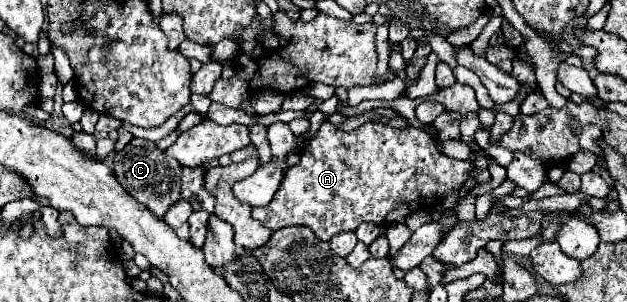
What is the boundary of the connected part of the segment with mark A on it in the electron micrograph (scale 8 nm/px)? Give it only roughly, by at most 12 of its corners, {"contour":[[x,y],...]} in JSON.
{"contour":[[323,121],[267,207],[321,241],[403,223],[473,161],[423,131]]}

